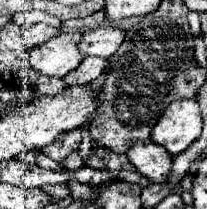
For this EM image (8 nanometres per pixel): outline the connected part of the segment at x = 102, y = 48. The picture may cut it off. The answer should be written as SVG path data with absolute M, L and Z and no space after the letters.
M95 28L87 30L79 42L79 52L85 56L109 58L123 42L125 32L121 28Z

